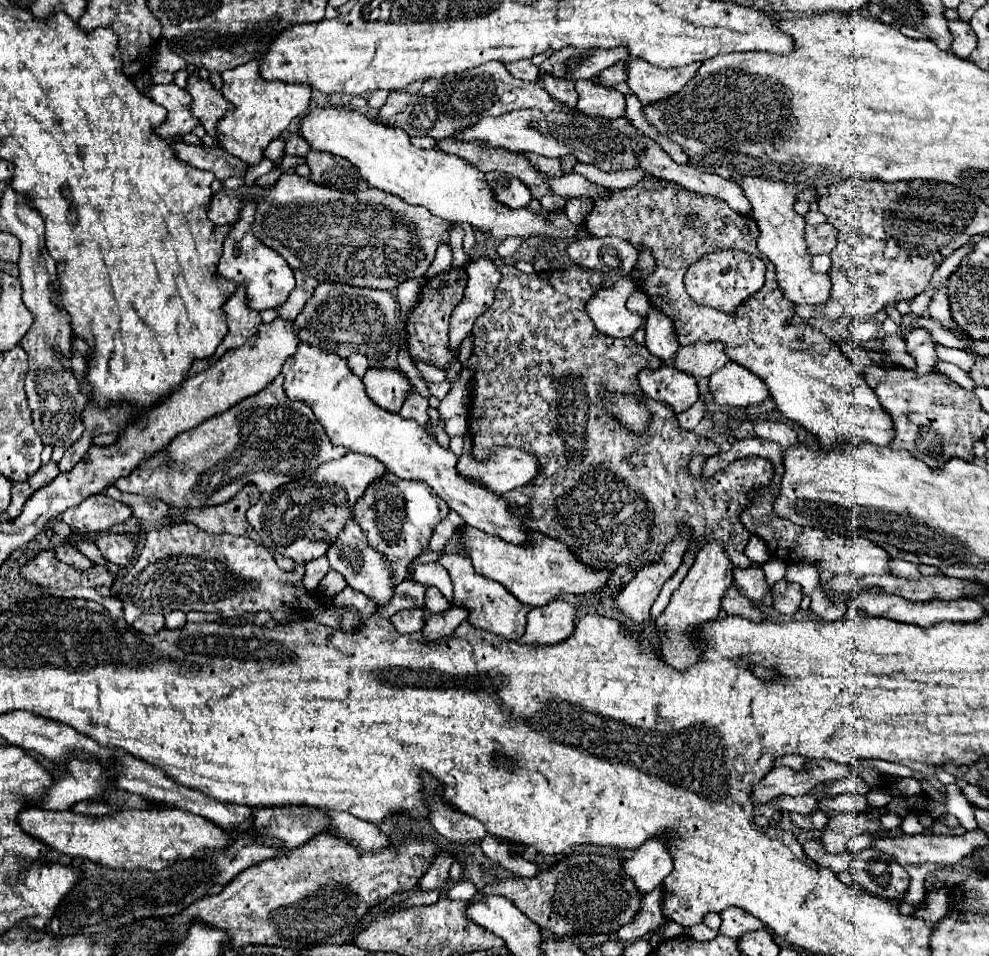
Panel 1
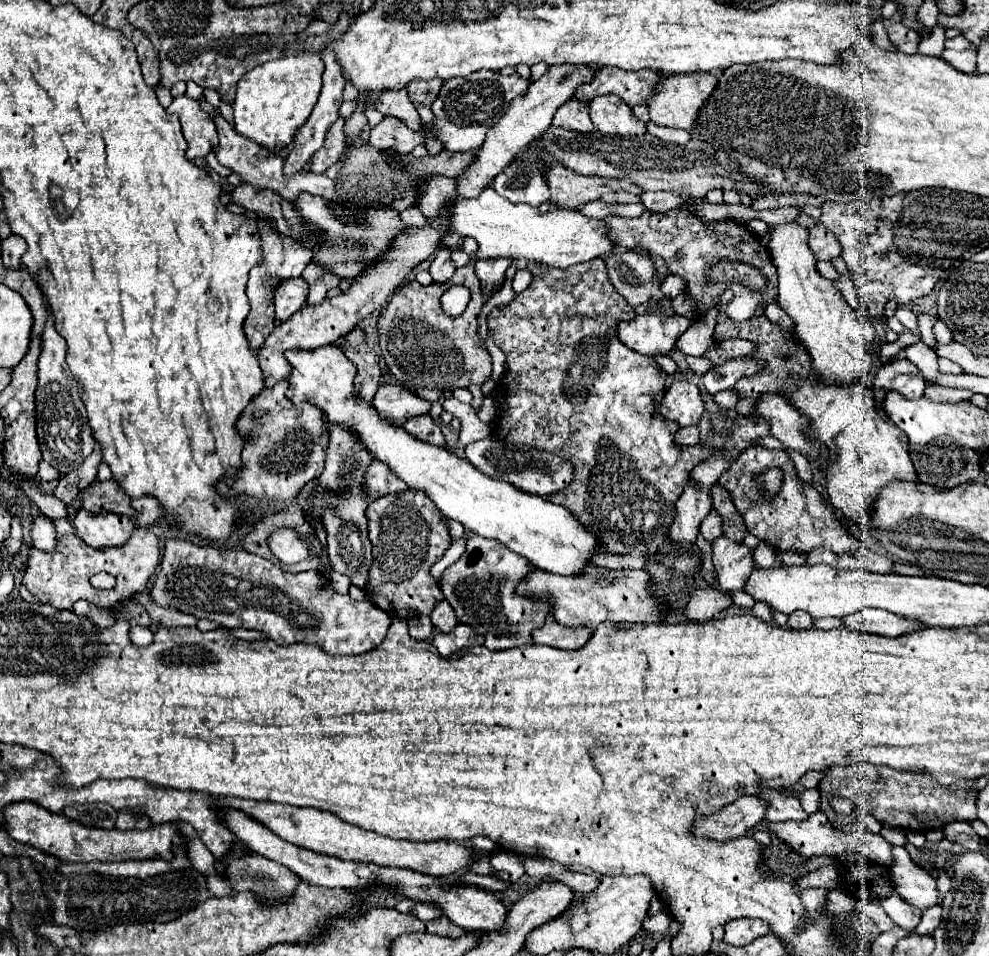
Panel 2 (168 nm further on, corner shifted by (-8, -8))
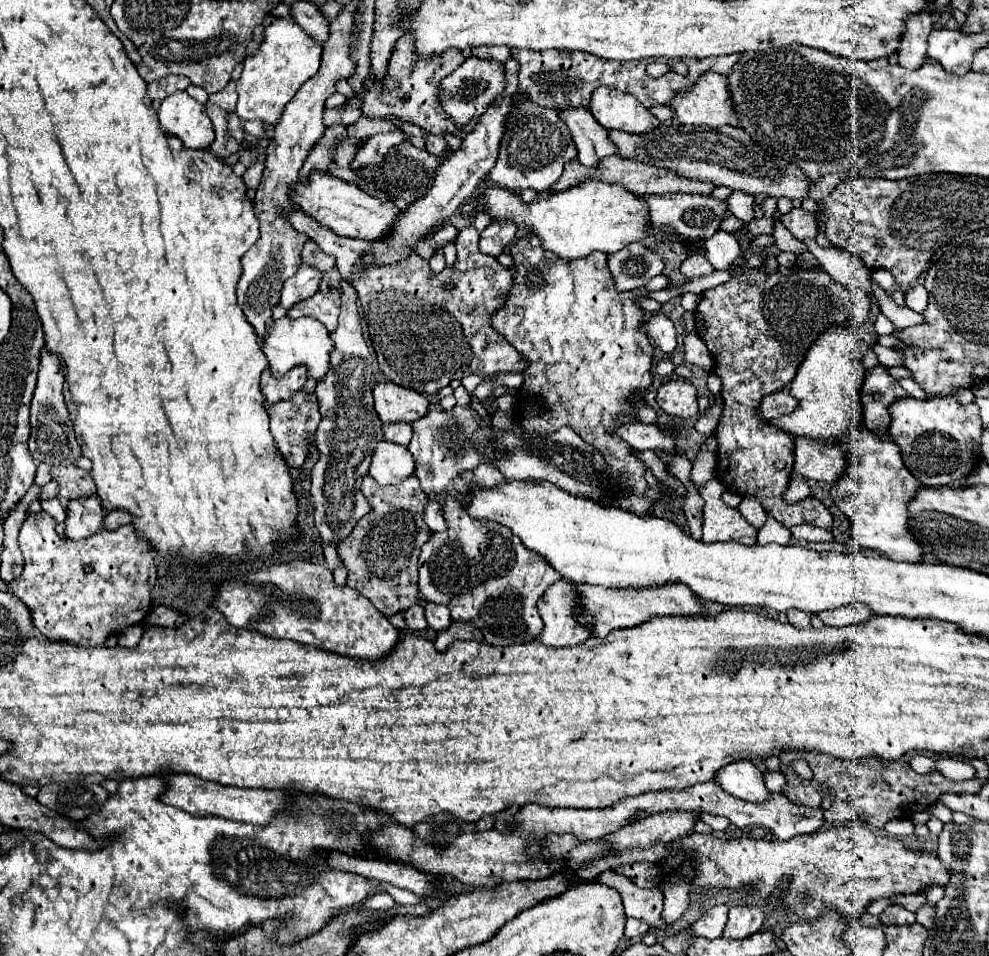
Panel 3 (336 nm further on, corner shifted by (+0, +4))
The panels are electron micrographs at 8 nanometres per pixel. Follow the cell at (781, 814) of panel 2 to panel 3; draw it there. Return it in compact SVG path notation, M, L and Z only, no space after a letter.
M736 761L730 763L726 767L722 767L714 781L730 795L744 799L744 801L752 801L752 803L760 803L768 799L768 789L764 787L764 779L762 779L762 771L758 771L754 767L752 761Z

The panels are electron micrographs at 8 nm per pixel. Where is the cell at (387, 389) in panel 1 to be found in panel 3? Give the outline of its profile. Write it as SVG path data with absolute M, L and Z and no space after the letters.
M378 383L374 387L374 409L382 423L414 423L428 413L428 405L422 393L406 387L394 383Z

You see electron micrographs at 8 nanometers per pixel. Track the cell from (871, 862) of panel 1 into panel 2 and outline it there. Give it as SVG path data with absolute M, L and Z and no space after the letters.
M892 891L890 895L882 897L880 899L886 915L900 927L912 931L918 923L920 923L920 917L922 917L922 909L910 905L908 901L904 901L896 891Z

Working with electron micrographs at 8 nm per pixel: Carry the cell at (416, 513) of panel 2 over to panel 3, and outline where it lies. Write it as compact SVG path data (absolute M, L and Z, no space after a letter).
M366 475L362 493L370 503L370 513L356 523L342 543L338 543L338 557L348 569L346 585L370 599L384 617L392 617L418 603L416 561L422 543L426 543L426 537L432 533L422 519L428 499L414 475L398 485L378 485Z

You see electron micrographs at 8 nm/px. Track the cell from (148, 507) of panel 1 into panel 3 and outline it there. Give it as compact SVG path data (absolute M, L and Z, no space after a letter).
M66 465L66 467L52 467L52 479L58 483L60 491L58 497L62 499L78 499L80 495L94 495L96 487L88 471L76 467L76 465Z

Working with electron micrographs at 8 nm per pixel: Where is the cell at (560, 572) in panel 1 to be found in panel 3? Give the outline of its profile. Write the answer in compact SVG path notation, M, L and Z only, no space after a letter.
M672 583L670 587L652 587L646 591L632 591L632 589L610 589L594 587L594 585L578 585L582 609L594 619L592 635L606 637L614 629L628 629L638 627L652 617L696 617L702 615L702 605L694 591L690 591L682 583Z

